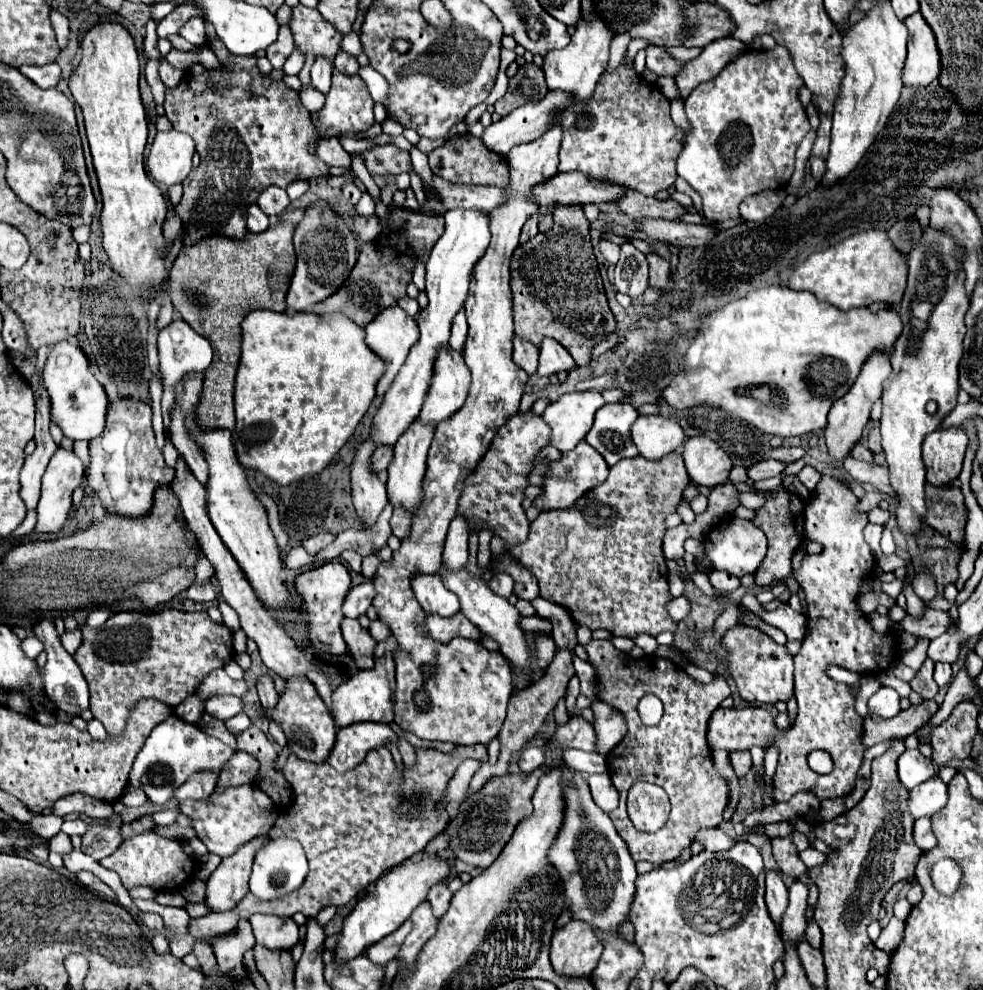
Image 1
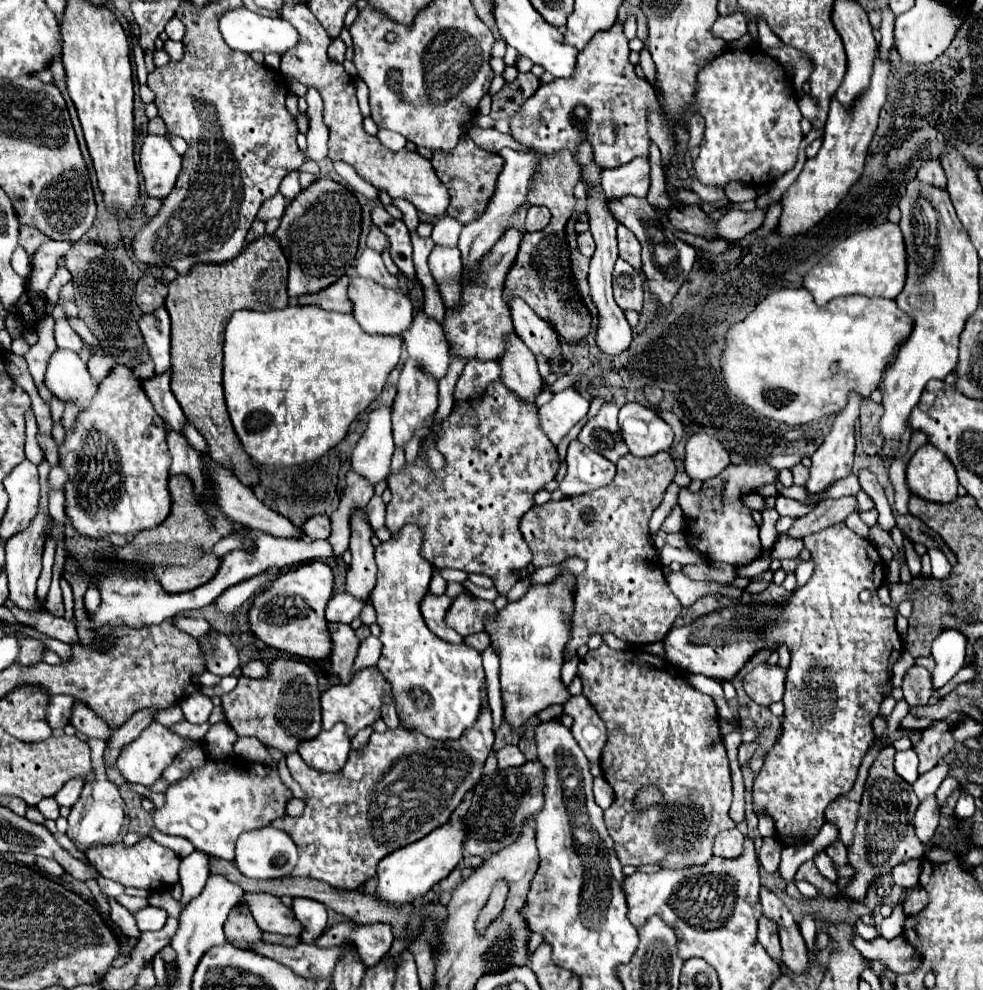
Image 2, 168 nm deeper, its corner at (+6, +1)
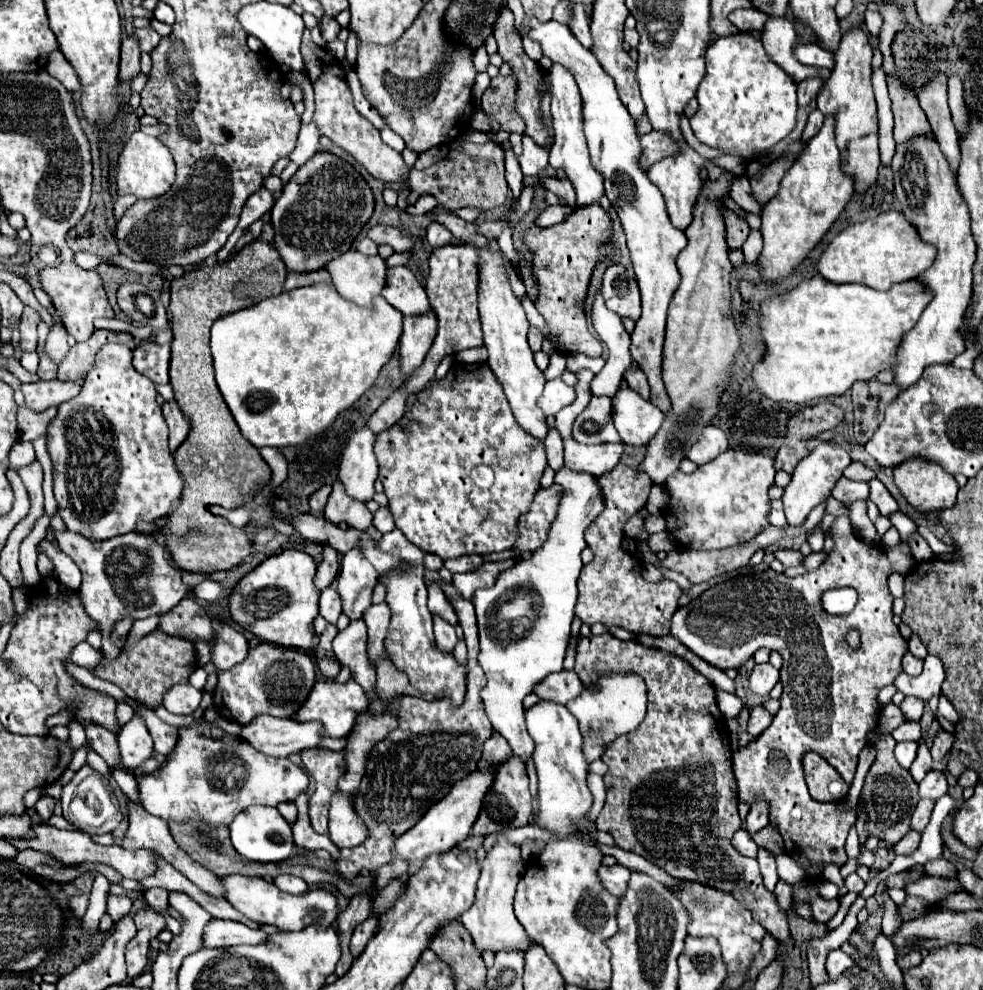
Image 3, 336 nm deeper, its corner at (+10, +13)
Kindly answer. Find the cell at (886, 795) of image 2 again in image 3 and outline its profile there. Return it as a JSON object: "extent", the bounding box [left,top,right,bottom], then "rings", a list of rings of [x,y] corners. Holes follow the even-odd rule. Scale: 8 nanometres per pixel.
{"extent":[864,734,920,844],"rings":[[[884,734],[876,744],[876,760],[866,776],[864,798],[866,798],[866,814],[868,814],[868,832],[878,836],[888,844],[896,844],[910,830],[910,816],[920,800],[918,784],[910,776],[906,768],[902,768],[894,758],[896,740],[890,734]]]}

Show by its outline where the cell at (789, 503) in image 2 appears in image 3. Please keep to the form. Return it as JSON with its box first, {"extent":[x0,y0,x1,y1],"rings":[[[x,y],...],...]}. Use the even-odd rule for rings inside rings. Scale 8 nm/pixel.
{"extent":[782,444,852,526],"rings":[[[818,444],[808,458],[798,462],[790,484],[786,486],[784,498],[782,498],[784,514],[786,514],[786,520],[788,520],[790,526],[800,526],[800,524],[806,522],[810,510],[816,508],[824,498],[830,496],[832,486],[836,484],[836,480],[842,476],[842,470],[850,462],[852,462],[850,454],[840,444],[834,444],[834,446],[832,444]]]}

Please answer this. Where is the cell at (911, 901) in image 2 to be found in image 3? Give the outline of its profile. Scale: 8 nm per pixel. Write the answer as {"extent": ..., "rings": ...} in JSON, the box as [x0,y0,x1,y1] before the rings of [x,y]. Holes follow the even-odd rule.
{"extent":[906,876,964,904],"rings":[[[926,876],[926,878],[920,878],[918,882],[910,884],[906,888],[906,894],[914,894],[914,896],[920,896],[924,900],[928,900],[930,904],[936,904],[940,902],[944,896],[952,894],[958,890],[964,890],[957,879],[947,878],[932,878],[932,876]]]}

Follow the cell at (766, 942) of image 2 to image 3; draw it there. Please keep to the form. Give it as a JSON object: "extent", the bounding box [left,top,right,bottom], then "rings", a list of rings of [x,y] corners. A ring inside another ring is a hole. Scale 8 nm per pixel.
{"extent":[756,934,778,972],"rings":[[[766,934],[766,938],[762,940],[762,950],[760,950],[760,954],[756,954],[756,970],[762,972],[776,958],[776,952],[778,952],[776,938]]]}

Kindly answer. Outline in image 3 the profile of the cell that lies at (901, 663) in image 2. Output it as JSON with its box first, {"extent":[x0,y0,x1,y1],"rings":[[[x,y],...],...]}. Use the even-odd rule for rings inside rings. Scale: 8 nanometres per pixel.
{"extent":[894,656,944,702],"rings":[[[926,656],[924,658],[924,672],[920,676],[911,677],[901,672],[894,682],[894,686],[904,692],[906,696],[920,698],[928,702],[932,696],[940,694],[944,682],[944,668],[938,656]]]}

